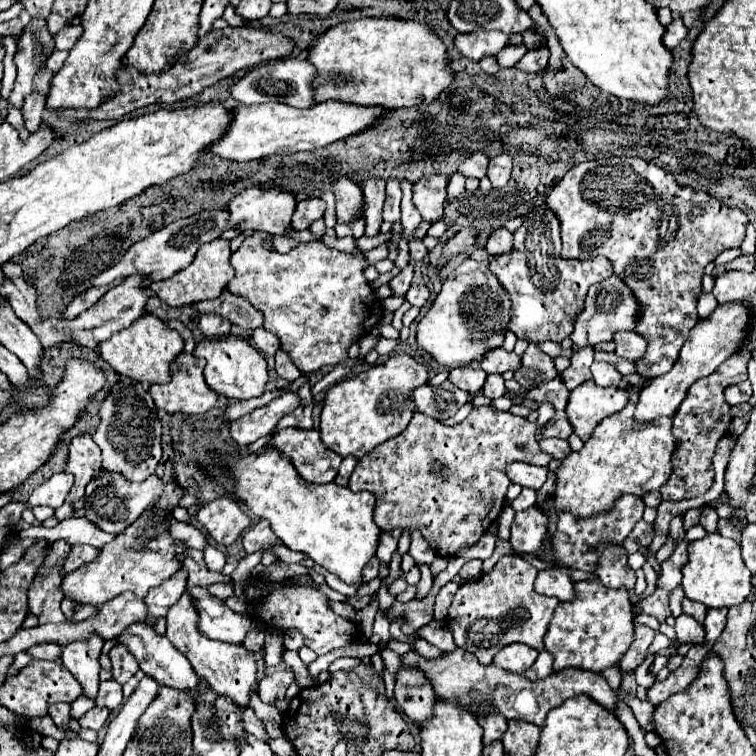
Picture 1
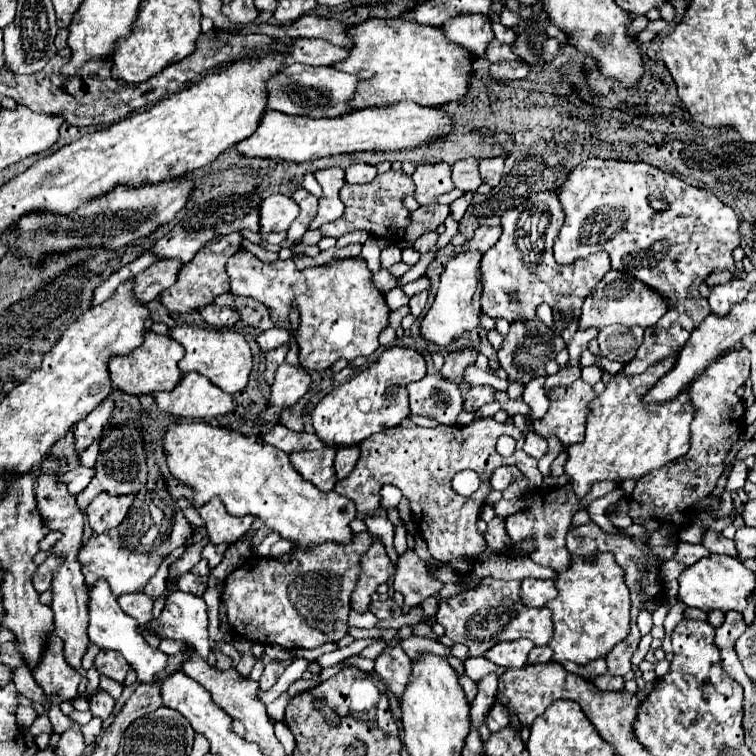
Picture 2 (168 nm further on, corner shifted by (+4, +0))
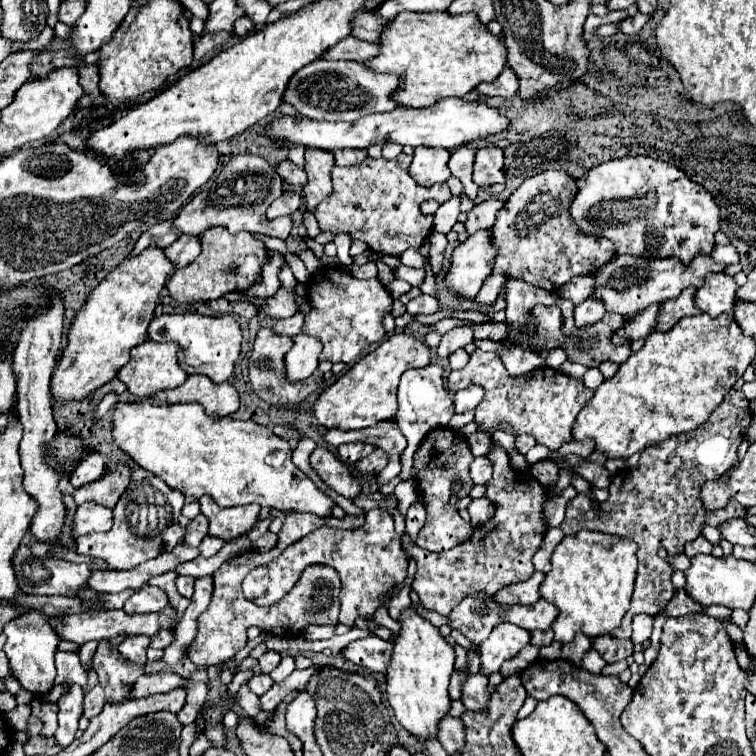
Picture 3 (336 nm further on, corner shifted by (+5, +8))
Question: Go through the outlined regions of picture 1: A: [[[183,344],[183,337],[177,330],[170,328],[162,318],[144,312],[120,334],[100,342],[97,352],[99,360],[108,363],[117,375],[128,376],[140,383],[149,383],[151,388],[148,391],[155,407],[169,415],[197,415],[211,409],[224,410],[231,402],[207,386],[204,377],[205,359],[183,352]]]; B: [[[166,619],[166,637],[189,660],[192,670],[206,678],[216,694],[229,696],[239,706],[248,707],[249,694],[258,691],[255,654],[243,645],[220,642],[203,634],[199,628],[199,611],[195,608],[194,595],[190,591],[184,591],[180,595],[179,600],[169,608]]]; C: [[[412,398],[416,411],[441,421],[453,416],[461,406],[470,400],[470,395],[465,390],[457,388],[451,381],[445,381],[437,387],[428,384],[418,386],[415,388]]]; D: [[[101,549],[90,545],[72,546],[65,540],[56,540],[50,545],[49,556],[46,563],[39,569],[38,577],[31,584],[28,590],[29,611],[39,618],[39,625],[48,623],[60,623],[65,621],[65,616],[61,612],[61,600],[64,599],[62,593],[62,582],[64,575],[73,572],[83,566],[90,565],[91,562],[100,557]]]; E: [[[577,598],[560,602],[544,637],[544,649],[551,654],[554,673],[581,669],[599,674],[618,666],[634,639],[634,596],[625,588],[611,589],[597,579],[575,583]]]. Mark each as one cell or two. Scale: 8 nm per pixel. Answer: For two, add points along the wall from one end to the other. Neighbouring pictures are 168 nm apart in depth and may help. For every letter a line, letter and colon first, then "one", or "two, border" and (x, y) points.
A: two, border (182, 352), (169, 363), (169, 379), (166, 382), (150, 384)
B: one
C: one
D: two, border (72, 546), (62, 567), (65, 573)
E: one

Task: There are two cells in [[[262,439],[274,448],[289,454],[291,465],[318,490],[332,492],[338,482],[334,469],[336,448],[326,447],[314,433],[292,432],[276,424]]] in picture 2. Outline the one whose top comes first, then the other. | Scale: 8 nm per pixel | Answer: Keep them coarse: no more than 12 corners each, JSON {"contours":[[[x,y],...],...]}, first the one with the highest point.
{"contours":[[[276,424],[262,439],[286,454],[326,448],[314,433]],[[336,448],[290,454],[291,465],[318,490],[338,482]]]}

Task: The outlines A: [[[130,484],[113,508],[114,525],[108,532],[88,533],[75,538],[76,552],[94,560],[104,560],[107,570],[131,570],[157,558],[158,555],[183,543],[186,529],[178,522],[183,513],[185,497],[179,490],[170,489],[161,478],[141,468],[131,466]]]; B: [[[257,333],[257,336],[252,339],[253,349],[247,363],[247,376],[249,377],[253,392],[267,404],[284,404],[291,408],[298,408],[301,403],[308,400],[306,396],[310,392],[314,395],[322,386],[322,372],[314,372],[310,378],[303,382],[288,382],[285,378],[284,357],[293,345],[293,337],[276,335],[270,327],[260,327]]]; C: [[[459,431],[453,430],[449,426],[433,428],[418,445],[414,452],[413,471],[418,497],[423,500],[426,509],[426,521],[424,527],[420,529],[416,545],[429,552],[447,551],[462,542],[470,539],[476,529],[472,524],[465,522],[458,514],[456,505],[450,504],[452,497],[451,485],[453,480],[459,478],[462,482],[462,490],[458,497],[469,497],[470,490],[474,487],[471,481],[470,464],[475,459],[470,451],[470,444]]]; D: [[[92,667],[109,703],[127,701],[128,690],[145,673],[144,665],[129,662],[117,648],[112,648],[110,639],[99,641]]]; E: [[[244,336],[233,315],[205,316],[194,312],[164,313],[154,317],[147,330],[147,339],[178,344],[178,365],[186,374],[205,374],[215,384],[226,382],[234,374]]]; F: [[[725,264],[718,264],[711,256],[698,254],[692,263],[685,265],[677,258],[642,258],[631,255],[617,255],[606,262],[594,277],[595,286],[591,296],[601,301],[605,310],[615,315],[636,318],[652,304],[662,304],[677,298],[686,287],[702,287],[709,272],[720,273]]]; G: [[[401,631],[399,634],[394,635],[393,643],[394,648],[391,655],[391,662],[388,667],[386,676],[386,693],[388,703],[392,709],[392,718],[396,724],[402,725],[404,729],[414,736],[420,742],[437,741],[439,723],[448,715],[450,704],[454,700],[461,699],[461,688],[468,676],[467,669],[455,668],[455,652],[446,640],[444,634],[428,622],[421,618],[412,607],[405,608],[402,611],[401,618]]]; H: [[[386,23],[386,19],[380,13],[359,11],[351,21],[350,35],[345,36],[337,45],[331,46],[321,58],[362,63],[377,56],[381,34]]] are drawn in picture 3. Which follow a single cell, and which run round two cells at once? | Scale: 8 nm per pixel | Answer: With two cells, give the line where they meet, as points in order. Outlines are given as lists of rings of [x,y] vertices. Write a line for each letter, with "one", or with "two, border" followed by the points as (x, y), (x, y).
A: one
B: one
C: one
D: one
E: one
F: one
G: two, border (455, 668), (449, 675), (447, 683), (447, 692), (452, 700)
H: two, border (350, 35), (362, 40), (375, 42), (378, 45)

